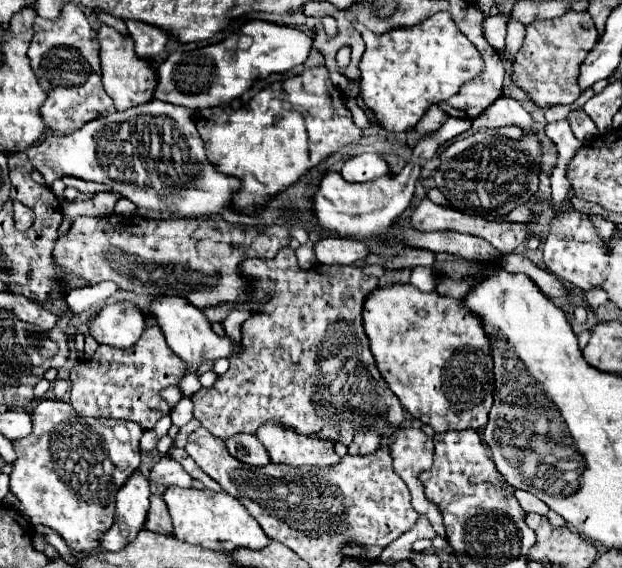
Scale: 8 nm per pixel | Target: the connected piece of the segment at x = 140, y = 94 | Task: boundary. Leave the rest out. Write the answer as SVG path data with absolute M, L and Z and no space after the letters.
M101 26L99 30L99 44L101 44L101 78L105 92L113 98L115 110L123 112L127 108L145 104L153 98L153 90L157 86L157 74L149 60L137 58L133 50L131 36L121 36L115 28Z

